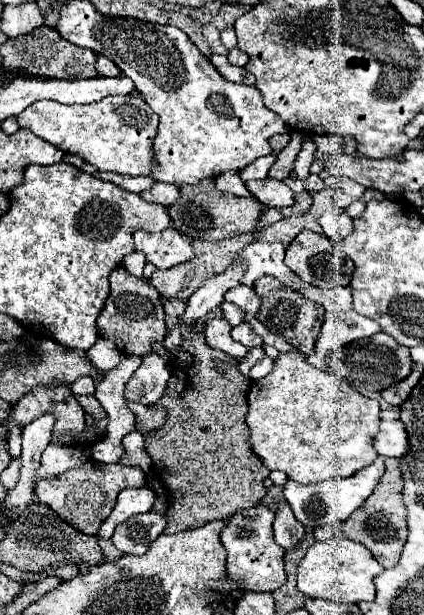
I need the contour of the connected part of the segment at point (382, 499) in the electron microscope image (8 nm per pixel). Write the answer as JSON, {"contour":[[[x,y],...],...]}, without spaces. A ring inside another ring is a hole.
{"contour":[[[385,459],[385,473],[381,477],[381,485],[377,485],[373,495],[365,499],[365,505],[361,505],[361,509],[353,511],[353,515],[345,523],[341,523],[337,529],[335,529],[335,525],[317,527],[315,539],[323,541],[331,535],[333,537],[347,537],[347,539],[353,539],[353,541],[365,545],[385,569],[397,565],[399,553],[401,553],[403,543],[407,539],[407,523],[405,523],[407,509],[401,501],[401,487],[403,485],[401,485],[401,473],[399,473],[397,465],[399,465],[397,459]]]}

